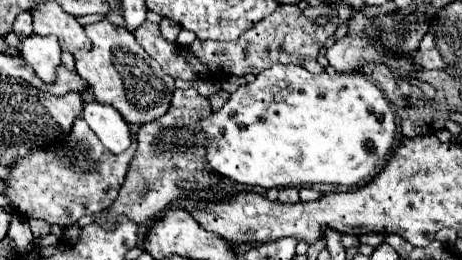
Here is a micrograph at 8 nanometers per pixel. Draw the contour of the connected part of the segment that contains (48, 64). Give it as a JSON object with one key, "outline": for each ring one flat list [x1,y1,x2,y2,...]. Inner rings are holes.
{"outline":[[29,35,21,41,21,57,33,67,35,75,51,85,57,81,57,67,61,65,61,47,55,35]]}

